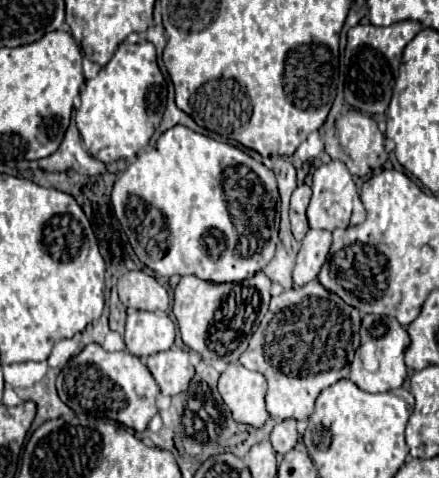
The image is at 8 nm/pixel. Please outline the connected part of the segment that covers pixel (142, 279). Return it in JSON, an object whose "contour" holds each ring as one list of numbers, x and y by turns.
{"contour":[[131,270,123,274,117,282,117,290,125,306,151,312,169,308,167,290,153,276,142,270]]}

